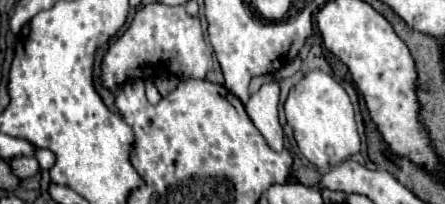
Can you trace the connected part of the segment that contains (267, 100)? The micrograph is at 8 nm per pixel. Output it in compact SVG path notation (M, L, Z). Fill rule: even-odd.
M270 80L262 84L262 88L250 96L246 102L246 112L254 126L268 140L270 148L276 152L282 150L282 126L278 120L278 104L280 104L280 82Z

